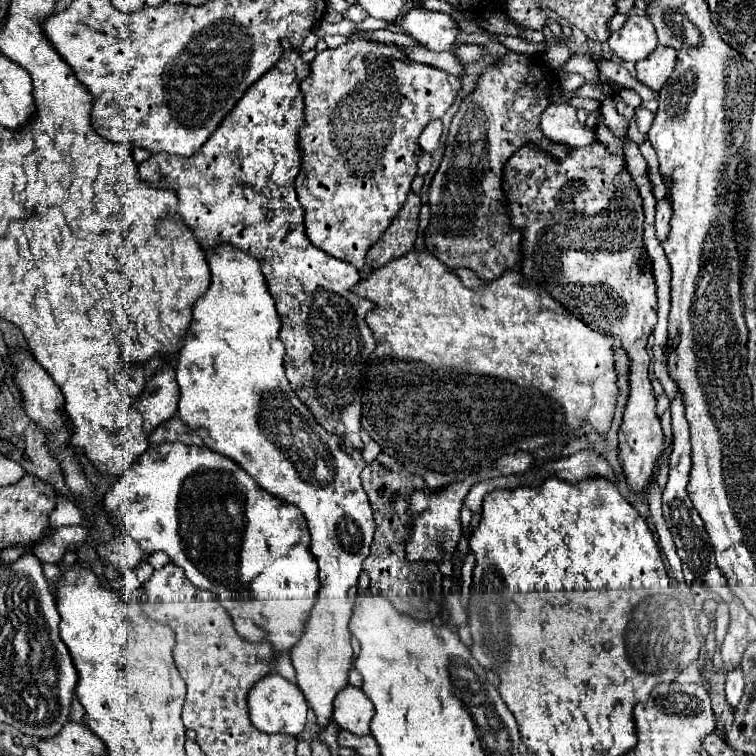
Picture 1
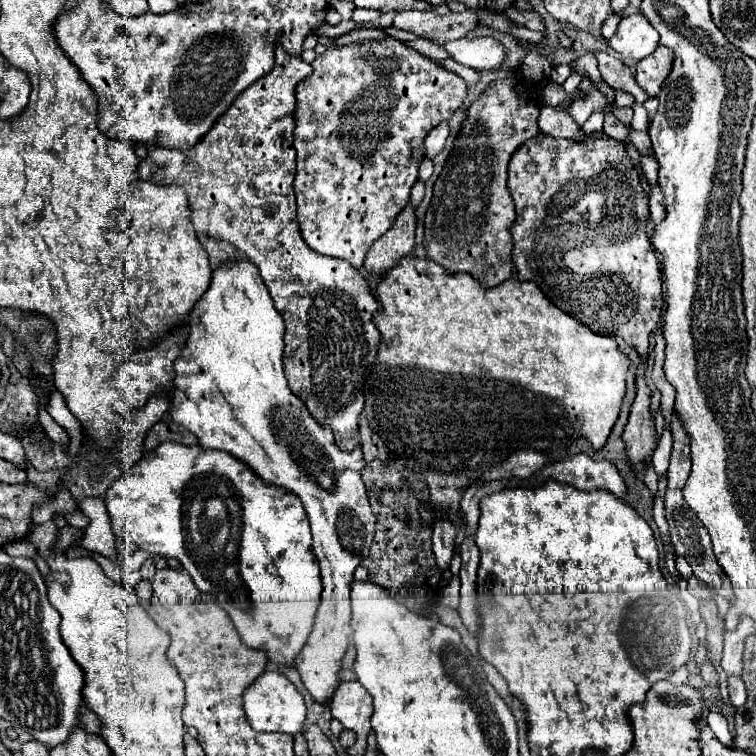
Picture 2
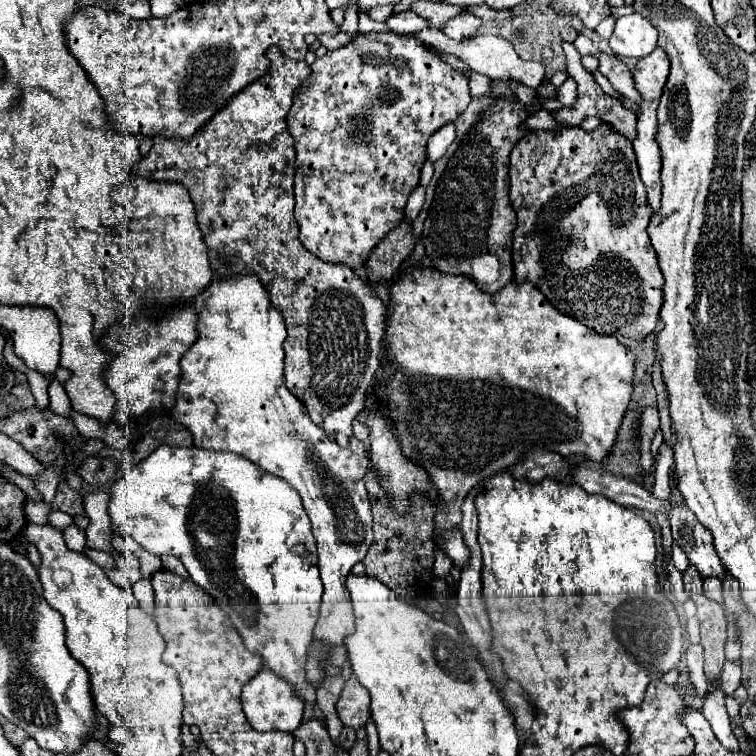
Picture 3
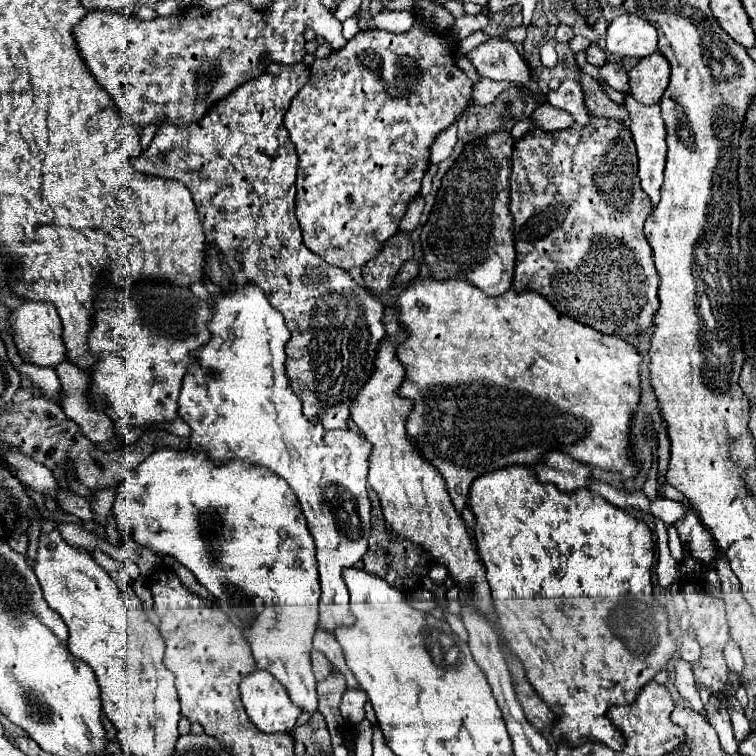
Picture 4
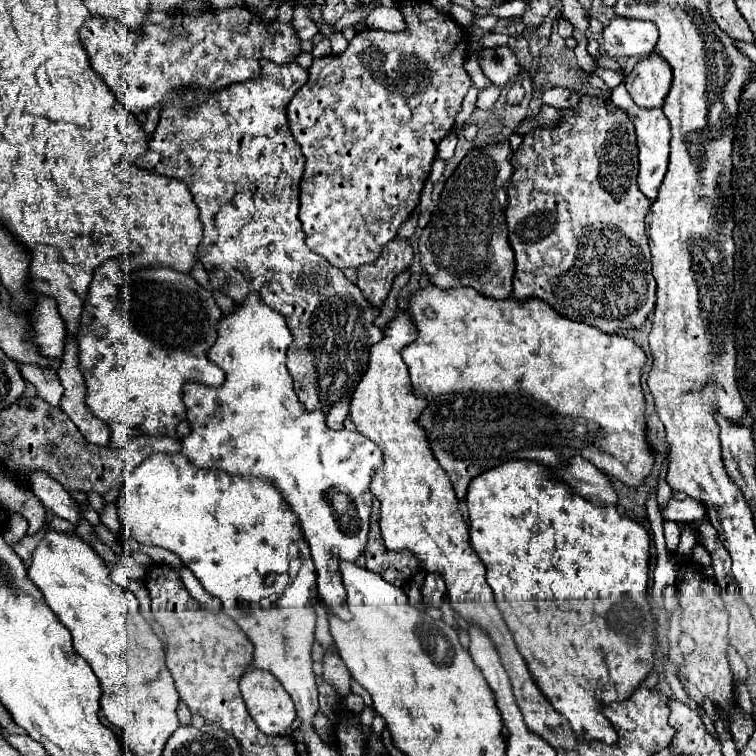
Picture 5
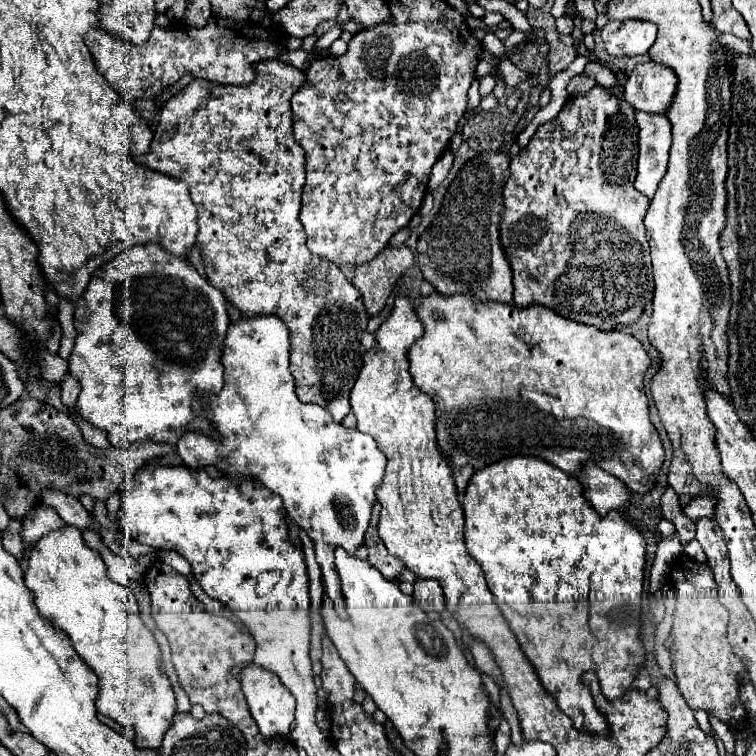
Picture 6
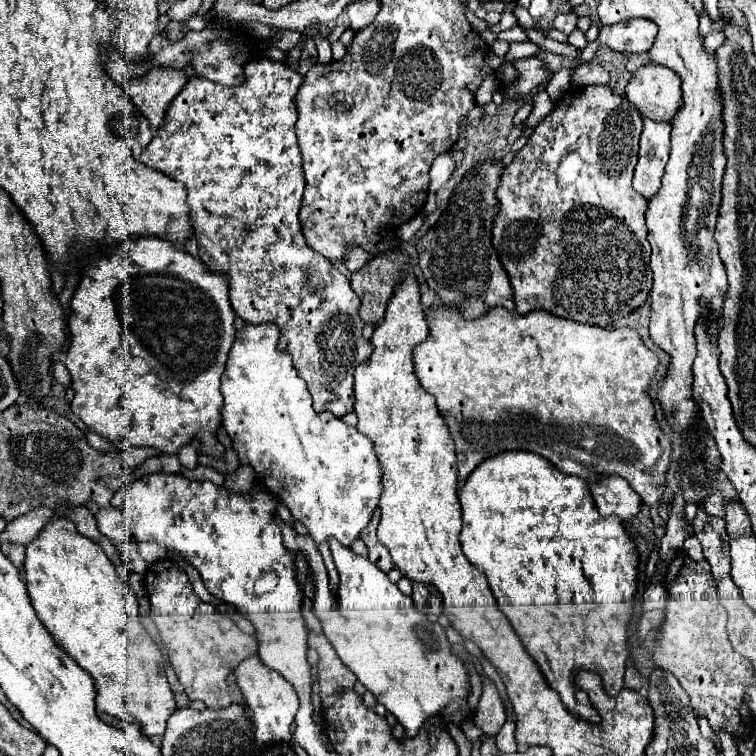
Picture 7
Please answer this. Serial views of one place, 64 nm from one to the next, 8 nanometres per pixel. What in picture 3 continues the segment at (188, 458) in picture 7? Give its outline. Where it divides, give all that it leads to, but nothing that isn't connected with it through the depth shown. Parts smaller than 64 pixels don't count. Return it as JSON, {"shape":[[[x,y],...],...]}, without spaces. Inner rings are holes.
{"shape":[[[242,272],[232,278],[214,280],[200,296],[194,298],[194,310],[198,314],[198,340],[180,360],[182,376],[176,390],[172,418],[192,432],[194,446],[218,452],[228,450],[244,456],[252,464],[264,468],[264,472],[286,480],[300,494],[304,510],[312,522],[318,568],[324,584],[320,618],[314,628],[312,648],[308,648],[306,666],[308,680],[312,680],[314,688],[320,688],[326,678],[324,662],[328,662],[332,648],[342,646],[344,638],[354,632],[354,614],[346,578],[352,566],[364,560],[372,544],[372,512],[362,480],[368,468],[366,448],[354,436],[350,438],[350,448],[340,448],[320,426],[310,420],[304,404],[284,386],[282,344],[286,340],[286,324],[282,314],[272,306],[268,292],[262,288],[262,282],[254,272]]]}

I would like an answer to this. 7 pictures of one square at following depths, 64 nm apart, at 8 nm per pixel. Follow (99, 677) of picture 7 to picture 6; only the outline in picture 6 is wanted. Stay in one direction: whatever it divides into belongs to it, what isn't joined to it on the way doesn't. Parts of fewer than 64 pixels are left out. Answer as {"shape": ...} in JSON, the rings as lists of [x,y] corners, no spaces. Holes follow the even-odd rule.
{"shape":[[[64,526],[42,536],[28,556],[28,568],[24,572],[26,586],[36,594],[36,606],[40,614],[50,620],[62,632],[68,632],[78,656],[98,676],[98,700],[96,708],[104,716],[116,720],[124,728],[134,730],[134,744],[140,750],[158,750],[164,734],[172,726],[176,714],[176,700],[172,684],[162,666],[162,654],[154,634],[144,626],[138,616],[138,602],[130,590],[108,578],[108,568],[102,556],[88,548],[82,540],[82,532],[74,526]]]}

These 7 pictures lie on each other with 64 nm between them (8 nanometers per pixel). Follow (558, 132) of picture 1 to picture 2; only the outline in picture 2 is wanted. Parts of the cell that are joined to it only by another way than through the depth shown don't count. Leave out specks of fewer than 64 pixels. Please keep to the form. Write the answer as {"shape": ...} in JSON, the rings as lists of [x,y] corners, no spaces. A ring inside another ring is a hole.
{"shape":[[[544,106],[540,110],[540,118],[538,118],[538,126],[544,134],[552,136],[552,138],[572,138],[572,140],[580,140],[582,138],[594,138],[596,134],[586,134],[570,116],[570,112],[566,108],[550,108]]]}

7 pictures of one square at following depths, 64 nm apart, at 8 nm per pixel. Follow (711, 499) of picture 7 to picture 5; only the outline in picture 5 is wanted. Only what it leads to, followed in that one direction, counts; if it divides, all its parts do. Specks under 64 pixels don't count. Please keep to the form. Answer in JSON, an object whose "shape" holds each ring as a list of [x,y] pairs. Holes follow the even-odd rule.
{"shape":[[[670,498],[668,504],[664,508],[660,508],[660,512],[662,512],[664,520],[672,520],[676,524],[692,522],[692,520],[694,522],[702,522],[704,520],[704,508],[696,500],[690,500],[690,498],[686,498],[682,502]]]}

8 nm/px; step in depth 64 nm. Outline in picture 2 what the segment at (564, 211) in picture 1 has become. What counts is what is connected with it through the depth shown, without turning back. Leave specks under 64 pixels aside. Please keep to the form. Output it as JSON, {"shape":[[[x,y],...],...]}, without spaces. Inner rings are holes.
{"shape":[[[540,134],[538,138],[526,140],[512,154],[508,166],[508,190],[516,206],[516,222],[512,226],[512,258],[518,280],[536,282],[548,300],[566,314],[598,334],[620,336],[630,348],[638,352],[642,364],[636,374],[636,398],[630,406],[622,440],[632,466],[648,464],[658,446],[658,432],[650,414],[652,392],[644,380],[644,374],[648,360],[648,338],[660,324],[664,298],[660,264],[644,232],[648,220],[648,198],[640,186],[640,178],[632,160],[626,154],[626,146],[606,134],[582,144]]]}

